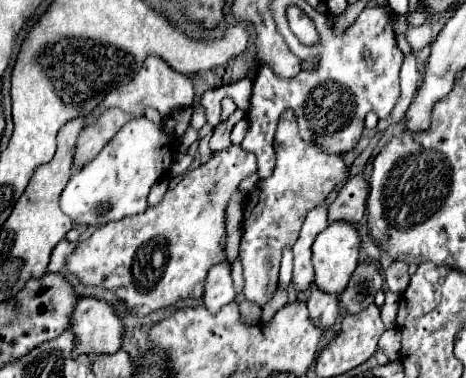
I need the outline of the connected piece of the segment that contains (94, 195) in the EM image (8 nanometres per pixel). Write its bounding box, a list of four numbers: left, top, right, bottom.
[61,116,177,226]

